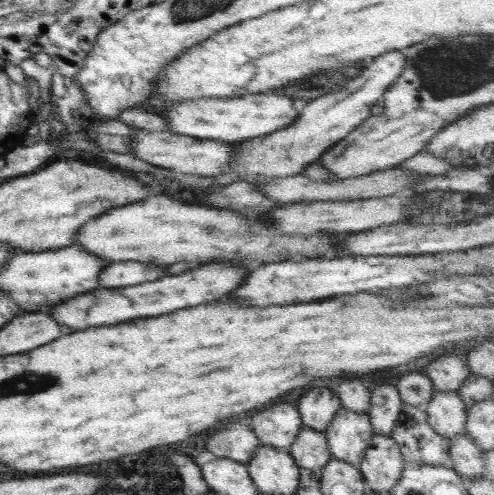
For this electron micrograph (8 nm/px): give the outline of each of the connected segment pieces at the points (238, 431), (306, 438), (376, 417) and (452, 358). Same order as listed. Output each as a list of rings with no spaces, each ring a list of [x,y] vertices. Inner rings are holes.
[[[229,424],[212,436],[206,448],[217,458],[228,458],[248,466],[259,443],[254,431],[248,426]]]
[[[305,424],[301,426],[296,440],[288,451],[295,460],[297,467],[316,474],[320,474],[332,457],[325,432],[314,430]]]
[[[382,384],[372,390],[368,414],[375,434],[391,434],[402,404],[398,389],[392,384]]]
[[[456,352],[440,356],[428,366],[426,376],[432,381],[433,390],[452,390],[456,393],[463,385],[463,382],[470,377],[471,372],[467,364],[464,364]]]

